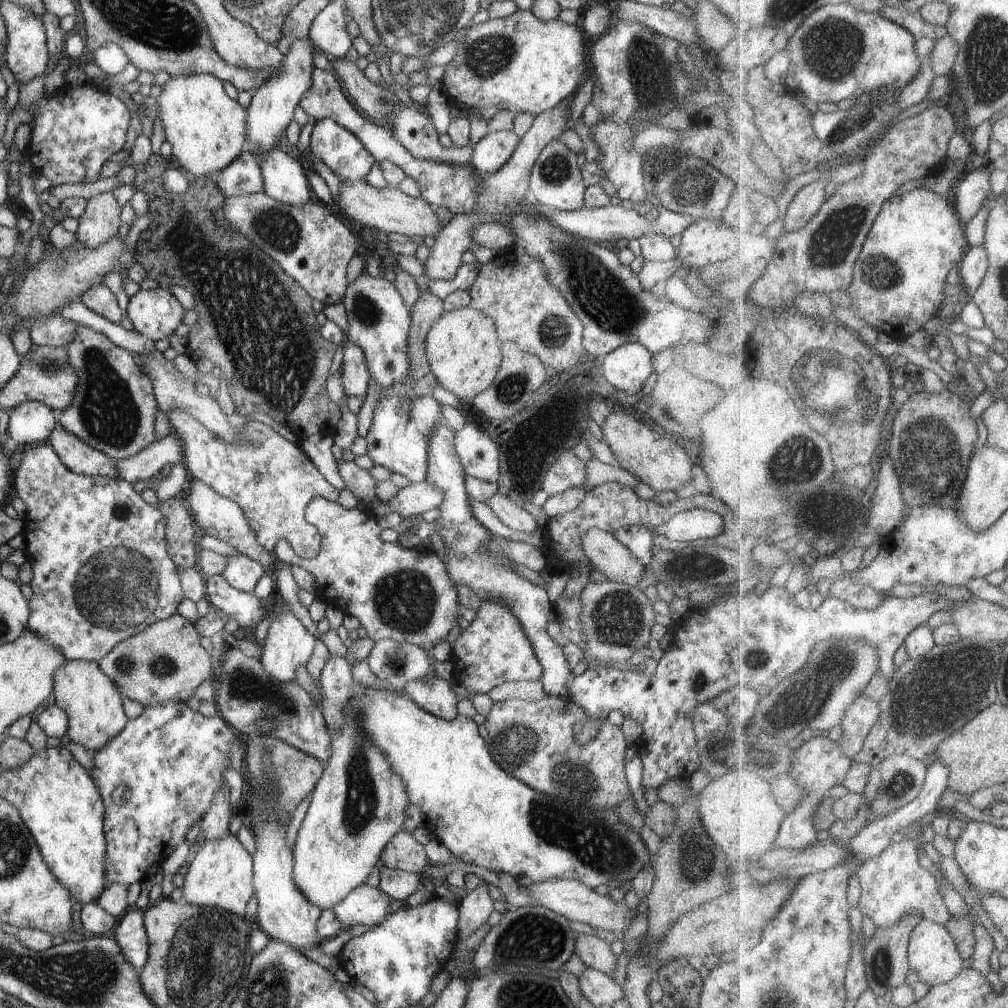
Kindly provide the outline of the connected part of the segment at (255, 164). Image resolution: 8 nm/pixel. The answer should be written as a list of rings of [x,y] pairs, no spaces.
[[[249,150],[242,151],[226,168],[213,174],[213,178],[226,197],[260,193],[263,190],[259,158]]]

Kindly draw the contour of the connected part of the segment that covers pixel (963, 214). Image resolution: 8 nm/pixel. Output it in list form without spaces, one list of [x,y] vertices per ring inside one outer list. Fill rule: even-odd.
[[[992,164],[989,167],[974,170],[964,181],[955,185],[953,196],[958,212],[960,212],[960,218],[965,225],[972,222],[988,202],[988,196],[992,191],[990,173],[993,168],[995,167]]]

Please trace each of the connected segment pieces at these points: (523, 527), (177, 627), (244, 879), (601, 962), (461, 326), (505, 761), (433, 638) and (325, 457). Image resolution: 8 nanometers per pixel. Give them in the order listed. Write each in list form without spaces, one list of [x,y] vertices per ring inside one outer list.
[[[496,494],[487,503],[494,514],[499,516],[500,522],[511,530],[532,534],[538,529],[534,516],[524,510],[520,504],[512,502],[507,496]]]
[[[177,612],[170,618],[155,622],[142,632],[120,641],[112,650],[97,663],[102,672],[112,679],[112,682],[121,690],[124,698],[137,700],[144,705],[163,705],[168,701],[186,703],[194,695],[196,688],[211,678],[213,662],[211,655],[200,645],[201,636],[194,628],[192,621],[182,617]]]
[[[231,833],[219,841],[206,841],[191,860],[184,876],[183,899],[197,907],[218,907],[222,911],[246,918],[246,904],[252,898],[253,857],[246,852],[236,835]]]
[[[580,933],[575,940],[574,955],[579,956],[586,967],[592,967],[610,976],[613,976],[617,966],[617,960],[614,958],[616,951],[616,945],[609,945],[595,935]]]
[[[468,306],[444,312],[436,320],[427,334],[425,353],[439,386],[470,402],[492,384],[502,362],[501,346],[492,318]]]
[[[544,694],[540,700],[510,700],[494,703],[486,715],[484,726],[488,731],[487,747],[497,765],[518,780],[522,780],[532,790],[564,798],[564,801],[574,804],[590,806],[590,810],[606,810],[618,807],[631,791],[625,776],[625,753],[627,750],[626,738],[618,726],[606,721],[602,722],[598,736],[580,746],[574,738],[574,726],[589,718],[580,706],[570,698]]]
[[[314,497],[307,506],[305,512],[305,519],[318,529],[321,534],[321,547],[319,553],[312,557],[311,559],[300,558],[291,547],[291,544],[284,539],[276,541],[275,547],[273,548],[273,554],[280,560],[280,562],[285,562],[289,565],[296,565],[304,568],[316,577],[316,582],[319,584],[320,592],[319,596],[324,599],[328,605],[335,606],[338,610],[341,610],[345,615],[356,616],[361,622],[361,626],[366,629],[367,636],[370,637],[374,642],[380,639],[392,639],[395,641],[400,641],[401,643],[410,643],[419,647],[422,647],[426,652],[431,652],[434,646],[440,641],[446,640],[450,630],[456,626],[460,621],[461,613],[463,612],[463,606],[459,603],[458,595],[456,591],[456,584],[452,582],[448,573],[445,569],[445,564],[443,560],[440,560],[437,553],[433,549],[423,549],[422,547],[417,548],[413,546],[412,548],[403,547],[400,543],[388,543],[382,538],[380,538],[380,524],[378,523],[378,518],[375,514],[369,512],[369,510],[358,509],[354,507],[352,509],[346,509],[342,507],[336,500],[327,499],[324,497]]]
[[[315,434],[305,438],[302,442],[298,442],[298,445],[312,461],[312,464],[316,466],[318,472],[340,492],[346,489],[346,485],[340,476],[337,461],[330,451],[333,443],[333,436]]]

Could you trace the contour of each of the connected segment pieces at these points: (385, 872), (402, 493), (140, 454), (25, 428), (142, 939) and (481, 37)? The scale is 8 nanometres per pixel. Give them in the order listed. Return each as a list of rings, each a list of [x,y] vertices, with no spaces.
[[[382,867],[380,872],[379,889],[387,894],[392,901],[401,900],[418,889],[420,886],[428,885],[424,880],[418,880],[418,874],[407,873],[406,871],[399,871]]]
[[[428,481],[416,484],[410,483],[408,486],[398,489],[397,494],[387,501],[390,510],[405,516],[417,516],[433,508],[440,506],[443,499],[443,492]]]
[[[174,433],[140,449],[135,455],[127,459],[120,459],[116,463],[115,476],[127,480],[130,484],[146,482],[154,478],[165,464],[176,465],[182,458],[181,441]]]
[[[26,401],[9,411],[8,434],[11,445],[19,449],[50,436],[58,414],[38,401]]]
[[[136,907],[129,908],[118,919],[112,932],[120,947],[124,960],[138,970],[142,970],[147,963],[149,944],[143,923],[143,912]]]
[[[530,10],[473,23],[465,29],[454,58],[445,66],[441,82],[451,104],[478,108],[487,121],[499,110],[540,115],[575,94],[586,79],[584,32],[578,24],[540,20]]]

